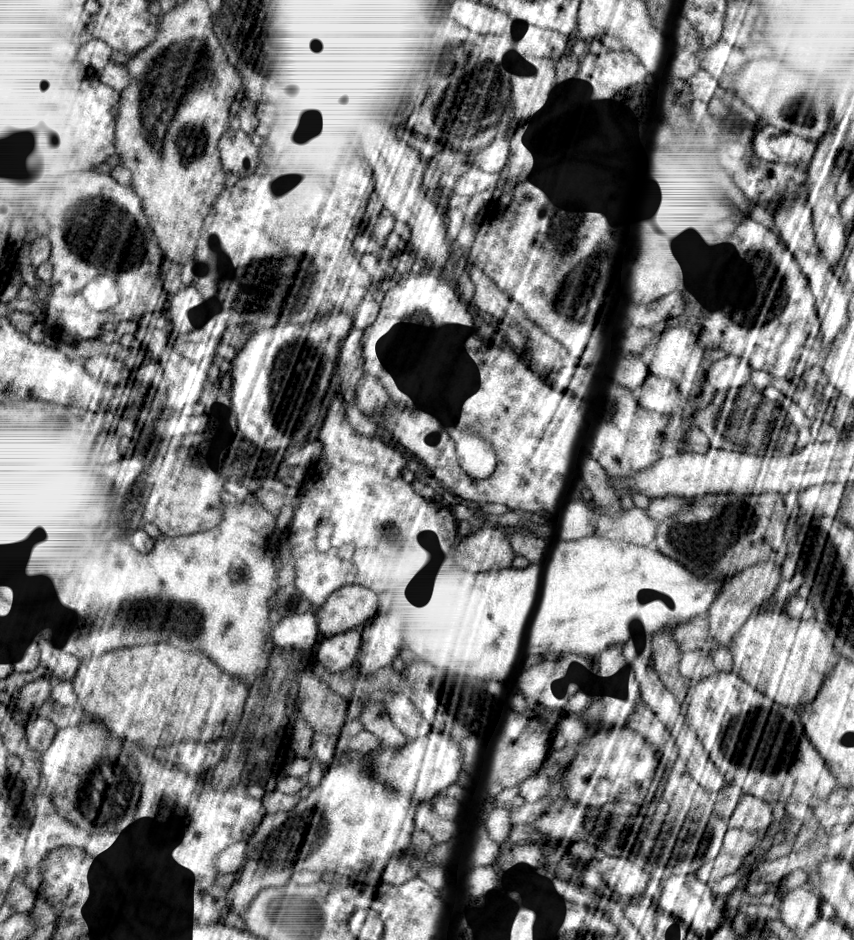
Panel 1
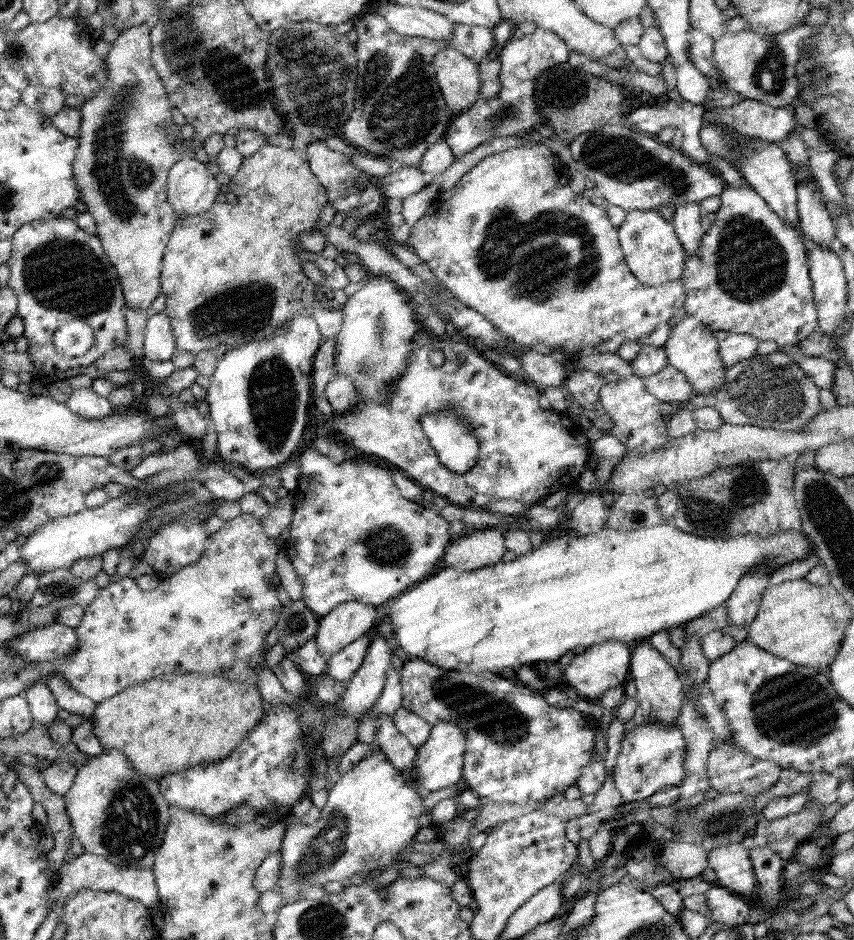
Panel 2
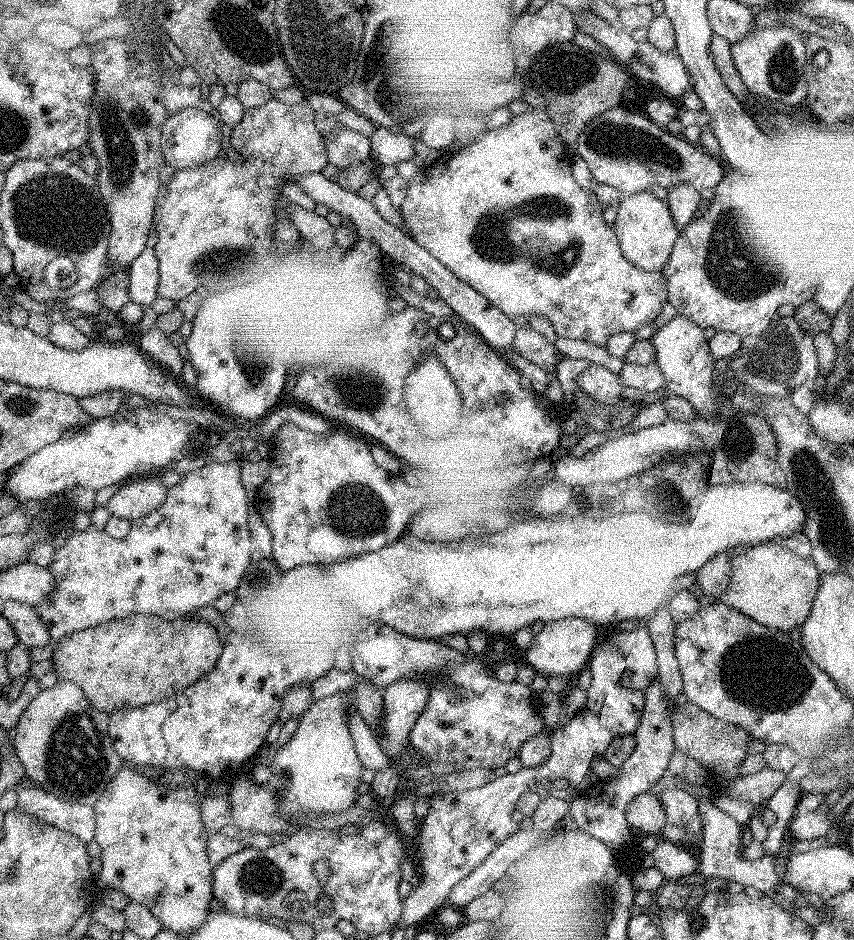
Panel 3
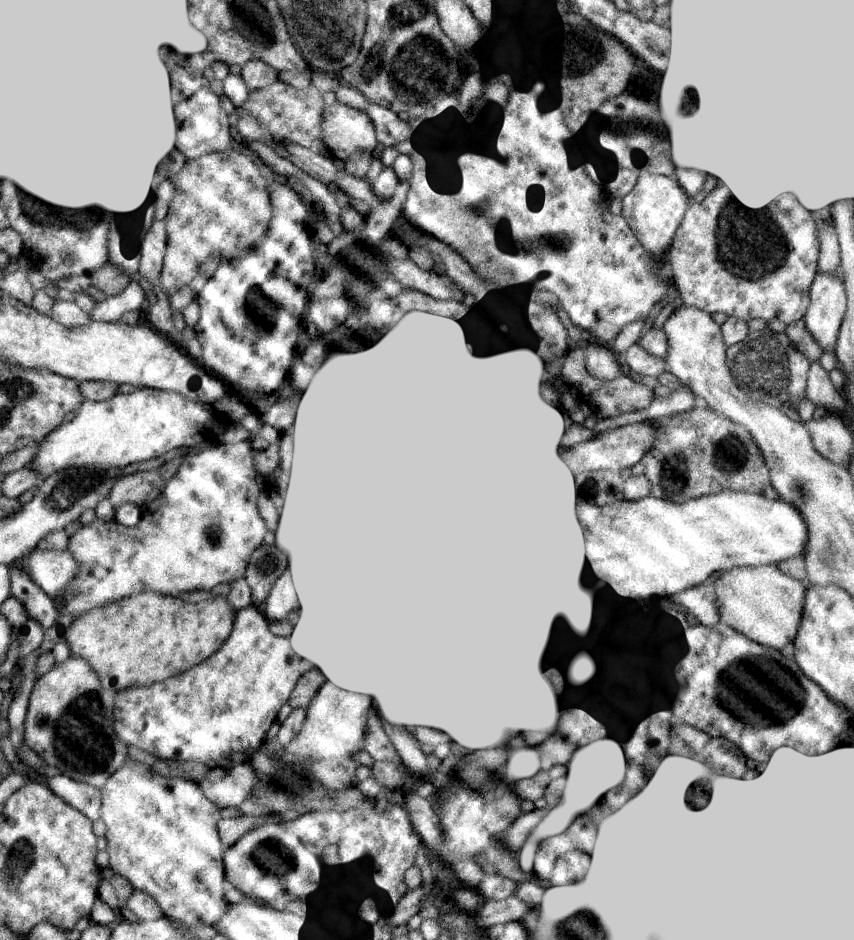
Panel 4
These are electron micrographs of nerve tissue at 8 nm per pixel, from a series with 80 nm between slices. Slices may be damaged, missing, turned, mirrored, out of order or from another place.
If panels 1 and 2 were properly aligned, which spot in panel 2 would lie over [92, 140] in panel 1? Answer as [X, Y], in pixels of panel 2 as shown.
[48, 187]

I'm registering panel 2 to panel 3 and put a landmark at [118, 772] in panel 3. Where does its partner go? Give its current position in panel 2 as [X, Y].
[173, 828]

